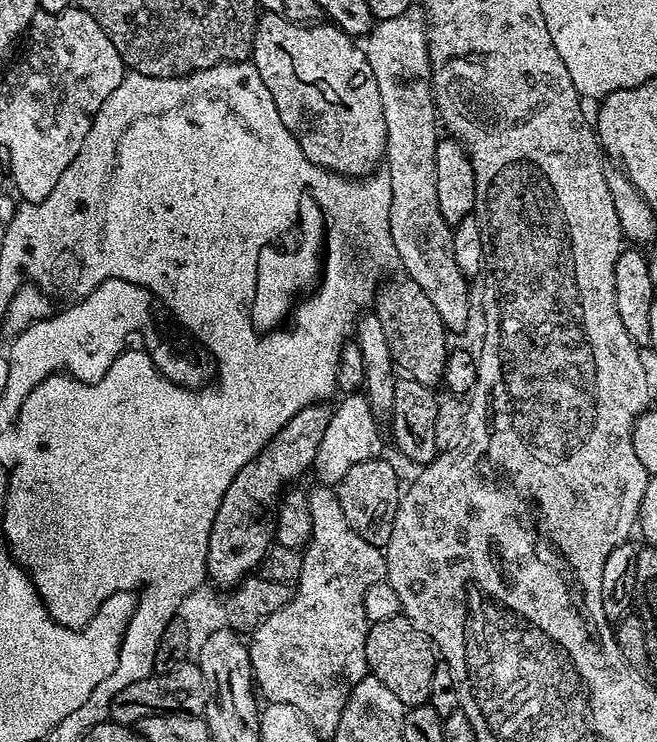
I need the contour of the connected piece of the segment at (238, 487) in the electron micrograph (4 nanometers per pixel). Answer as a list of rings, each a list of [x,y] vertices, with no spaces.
[[[321,402],[294,414],[278,434],[268,439],[267,446],[238,470],[218,506],[218,514],[214,514],[208,543],[206,576],[209,581],[228,590],[259,569],[270,547],[270,510],[277,507],[282,493],[289,487],[287,484],[315,465],[318,446],[322,446],[322,437],[326,435],[326,426],[330,426],[333,413],[328,406]]]

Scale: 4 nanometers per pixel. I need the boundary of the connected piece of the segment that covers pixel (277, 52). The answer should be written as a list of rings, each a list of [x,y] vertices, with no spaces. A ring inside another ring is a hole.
[[[264,12],[256,22],[256,37],[252,40],[250,62],[262,74],[266,90],[278,106],[278,118],[294,134],[302,154],[310,162],[330,172],[347,177],[367,175],[384,154],[386,122],[382,110],[382,98],[378,98],[378,78],[366,62],[363,47],[353,37],[331,22],[320,22],[315,26],[307,23],[295,24],[273,12]]]

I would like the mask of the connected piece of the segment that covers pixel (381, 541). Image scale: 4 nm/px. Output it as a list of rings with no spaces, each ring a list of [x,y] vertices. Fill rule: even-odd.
[[[384,459],[358,462],[358,466],[352,467],[335,489],[338,502],[342,506],[342,514],[346,522],[350,522],[354,534],[362,534],[366,542],[379,549],[390,542],[390,530],[394,530],[394,518],[402,495],[402,483],[396,477],[396,468]]]

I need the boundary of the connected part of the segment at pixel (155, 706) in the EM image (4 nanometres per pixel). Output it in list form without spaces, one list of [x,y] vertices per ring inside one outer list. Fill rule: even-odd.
[[[185,662],[169,672],[156,672],[138,682],[130,682],[126,690],[118,690],[108,707],[111,723],[136,726],[142,718],[163,712],[181,712],[191,716],[204,716],[212,702],[212,691],[202,674],[199,663]]]

